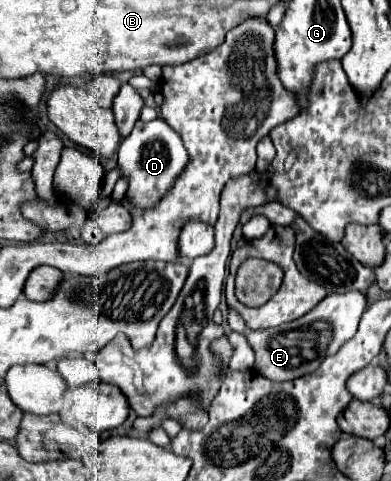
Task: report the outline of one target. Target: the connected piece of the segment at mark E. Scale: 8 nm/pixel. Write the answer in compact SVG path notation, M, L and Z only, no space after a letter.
M347 291L347 293L331 293L317 307L313 307L307 315L291 323L265 329L265 331L249 331L243 325L241 315L233 307L227 309L227 323L231 329L247 337L249 345L255 351L257 373L273 381L289 381L289 379L297 379L315 371L315 367L325 357L335 355L339 347L355 335L359 327L359 319L365 309L367 309L367 295L363 291Z

